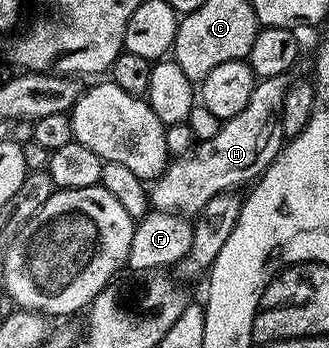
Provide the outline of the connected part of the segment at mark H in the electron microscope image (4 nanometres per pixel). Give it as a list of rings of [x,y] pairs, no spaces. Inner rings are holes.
[[[286,76],[259,79],[252,98],[248,98],[248,106],[231,120],[222,121],[216,138],[201,141],[185,158],[167,163],[166,171],[149,189],[149,203],[160,212],[197,214],[216,194],[238,190],[241,184],[257,181],[284,147],[278,119],[287,87]]]

